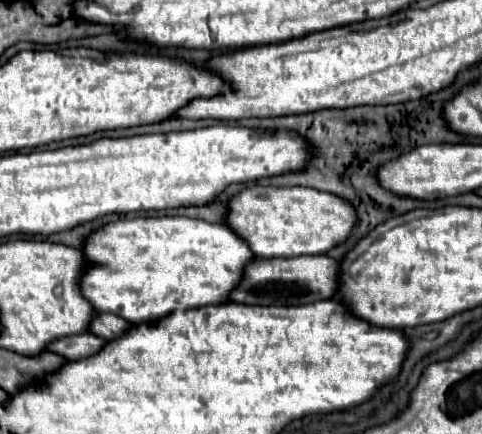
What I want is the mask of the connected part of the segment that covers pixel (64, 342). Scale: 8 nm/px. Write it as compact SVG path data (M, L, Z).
M83 333L83 335L69 335L67 339L57 339L55 343L51 343L47 351L63 355L67 361L77 361L77 359L85 359L97 353L103 345L105 345L103 339L91 333Z

